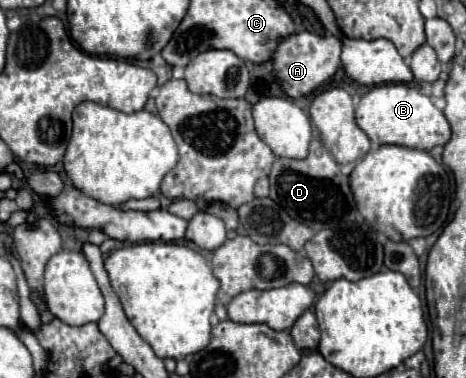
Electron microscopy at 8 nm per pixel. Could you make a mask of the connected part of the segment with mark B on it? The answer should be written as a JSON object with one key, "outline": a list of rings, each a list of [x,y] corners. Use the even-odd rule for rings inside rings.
{"outline":[[[382,84],[362,96],[356,108],[356,122],[376,144],[404,144],[408,148],[432,150],[450,140],[450,124],[446,116],[432,104],[430,96],[422,94],[414,84]]]}

